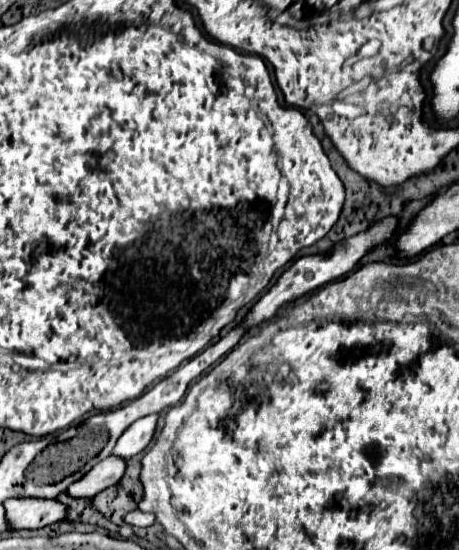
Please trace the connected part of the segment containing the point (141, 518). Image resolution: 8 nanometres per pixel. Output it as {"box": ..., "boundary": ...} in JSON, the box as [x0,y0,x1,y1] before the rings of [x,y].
{"box":[125,511,155,527],"boundary":[[[129,511],[125,515],[125,523],[129,525],[137,525],[137,527],[149,527],[155,521],[155,517],[151,513],[143,513],[143,511]]]}

